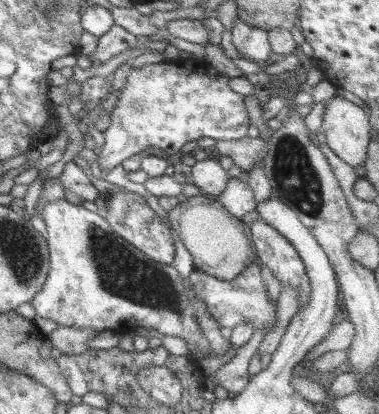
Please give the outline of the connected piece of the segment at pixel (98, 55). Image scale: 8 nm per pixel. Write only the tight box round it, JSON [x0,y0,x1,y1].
[87,25,138,65]

